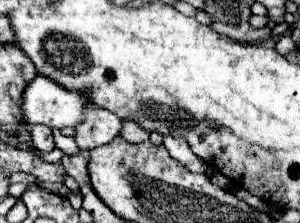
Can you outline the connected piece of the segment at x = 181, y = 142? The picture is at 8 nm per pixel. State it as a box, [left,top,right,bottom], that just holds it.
[164,136,206,172]

